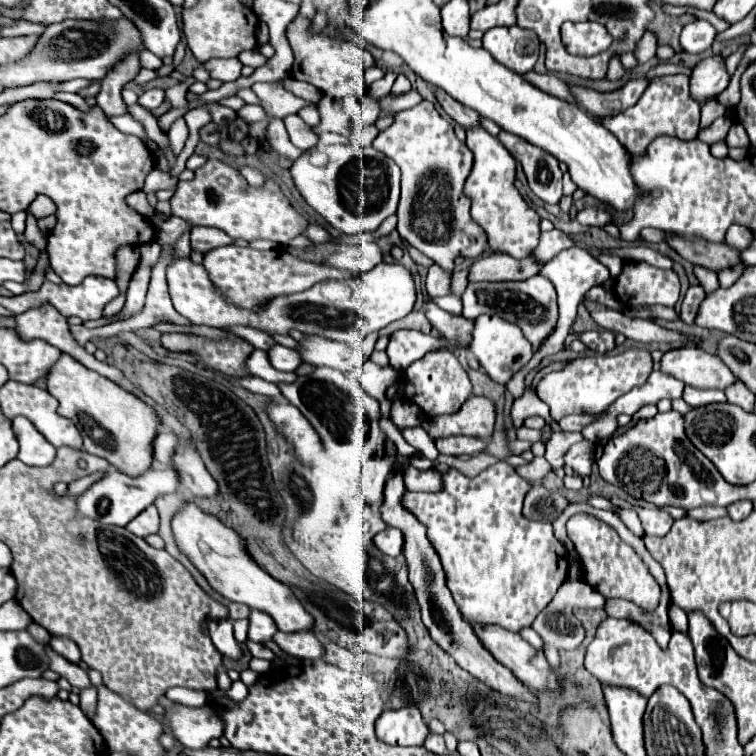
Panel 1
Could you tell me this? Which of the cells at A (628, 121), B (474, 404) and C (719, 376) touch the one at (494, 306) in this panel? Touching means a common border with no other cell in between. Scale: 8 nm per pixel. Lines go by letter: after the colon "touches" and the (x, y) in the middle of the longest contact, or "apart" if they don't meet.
A: apart
B: apart
C: apart

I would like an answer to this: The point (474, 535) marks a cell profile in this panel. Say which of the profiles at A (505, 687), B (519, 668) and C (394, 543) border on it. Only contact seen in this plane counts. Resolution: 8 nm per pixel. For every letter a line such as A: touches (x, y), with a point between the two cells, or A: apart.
A: touches (437, 555)
B: touches (496, 624)
C: apart

